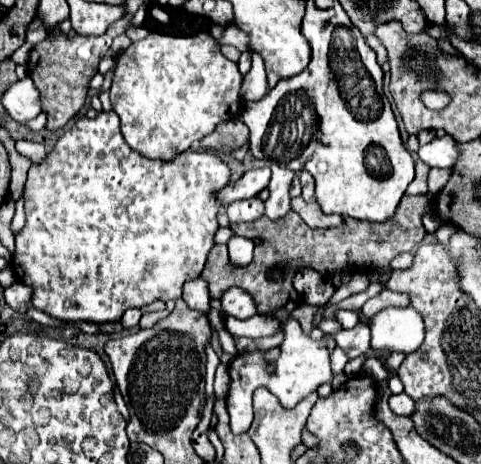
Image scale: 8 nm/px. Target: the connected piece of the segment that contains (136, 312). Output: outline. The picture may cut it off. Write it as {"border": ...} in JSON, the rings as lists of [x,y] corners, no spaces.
{"border":[[[134,307],[134,309],[128,309],[128,311],[124,313],[124,317],[122,317],[120,323],[124,325],[124,329],[130,329],[130,327],[136,327],[136,325],[138,325],[140,317],[142,317],[142,311],[140,311],[138,307]]]}

